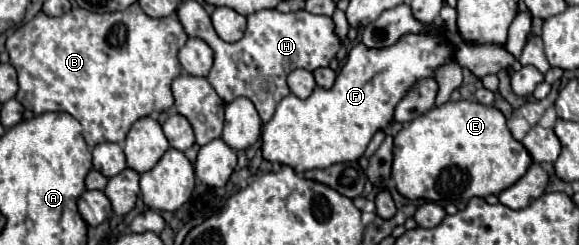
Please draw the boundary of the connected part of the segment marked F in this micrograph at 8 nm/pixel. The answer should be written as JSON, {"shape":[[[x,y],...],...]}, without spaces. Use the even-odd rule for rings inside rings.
{"shape":[[[405,35],[387,49],[355,45],[329,91],[315,87],[305,101],[287,95],[277,105],[273,119],[263,125],[263,159],[289,165],[299,175],[309,169],[331,167],[333,163],[357,161],[365,153],[373,133],[393,121],[393,109],[405,91],[415,81],[433,77],[433,71],[451,59],[453,45],[445,37],[435,35]]]}

